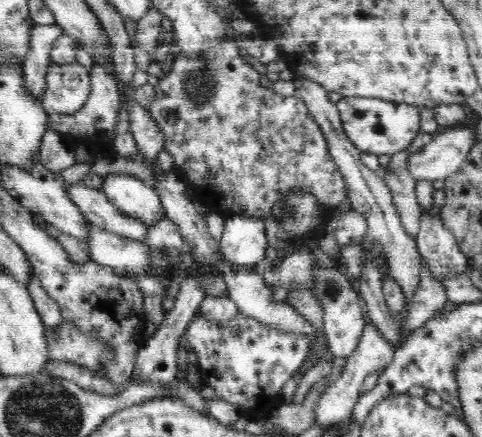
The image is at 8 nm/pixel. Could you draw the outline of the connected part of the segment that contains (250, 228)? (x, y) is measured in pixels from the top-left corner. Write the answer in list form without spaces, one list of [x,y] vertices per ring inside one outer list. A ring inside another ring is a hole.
[[[249,216],[225,218],[224,231],[218,243],[218,251],[222,260],[248,269],[254,268],[257,263],[264,260],[265,249],[269,245],[264,221]]]

